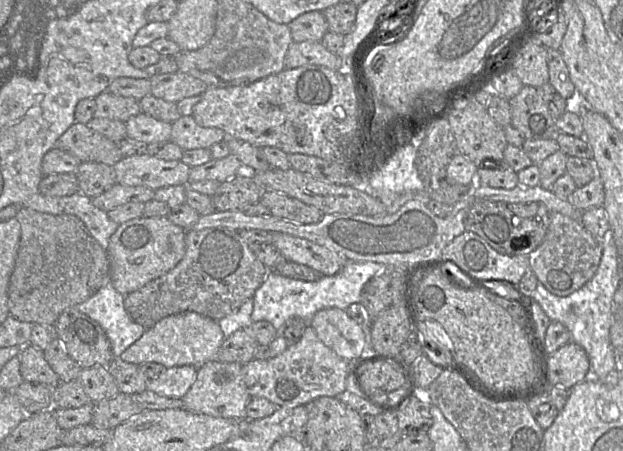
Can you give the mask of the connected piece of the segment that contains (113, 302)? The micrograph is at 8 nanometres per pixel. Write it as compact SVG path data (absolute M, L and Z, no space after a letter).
M109 280L89 299L74 306L100 324L109 339L114 358L119 358L146 330L128 316L124 296Z

